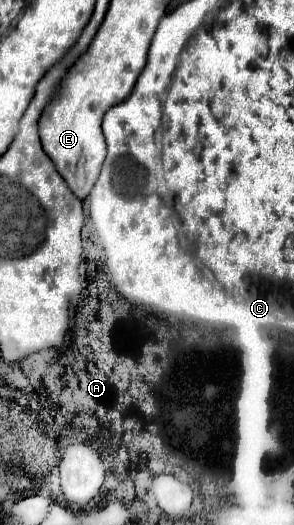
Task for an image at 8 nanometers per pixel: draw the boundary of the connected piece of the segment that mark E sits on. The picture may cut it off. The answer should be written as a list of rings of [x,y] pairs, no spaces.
[[[101,26],[87,54],[83,54],[63,78],[55,100],[45,108],[39,120],[43,150],[79,200],[85,200],[91,192],[107,154],[101,118],[107,108],[123,102],[131,94],[147,62],[147,50],[155,30],[157,26]]]

